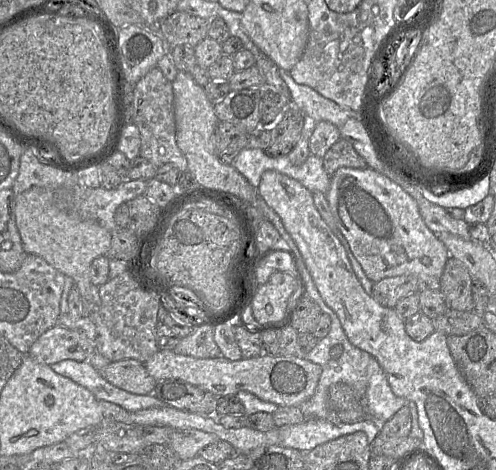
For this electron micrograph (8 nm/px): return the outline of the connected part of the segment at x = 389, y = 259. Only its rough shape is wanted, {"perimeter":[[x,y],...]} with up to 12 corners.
{"perimeter":[[369,167],[326,199],[369,280],[437,286],[450,256],[417,202]]}

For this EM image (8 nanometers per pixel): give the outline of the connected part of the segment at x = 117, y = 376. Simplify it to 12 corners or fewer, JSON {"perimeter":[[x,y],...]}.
{"perimeter":[[135,359],[110,362],[101,375],[136,395],[150,395],[157,381]]}

